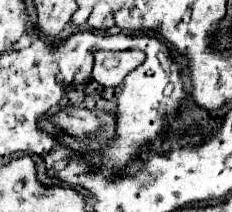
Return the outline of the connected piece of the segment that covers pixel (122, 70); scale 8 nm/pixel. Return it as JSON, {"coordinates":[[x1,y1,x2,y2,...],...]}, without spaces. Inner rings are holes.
{"coordinates":[[95,51,93,57,95,57,95,61,93,61,91,79,103,87,119,87,123,83,125,75,129,75,133,69,137,69,145,61,143,51]]}

